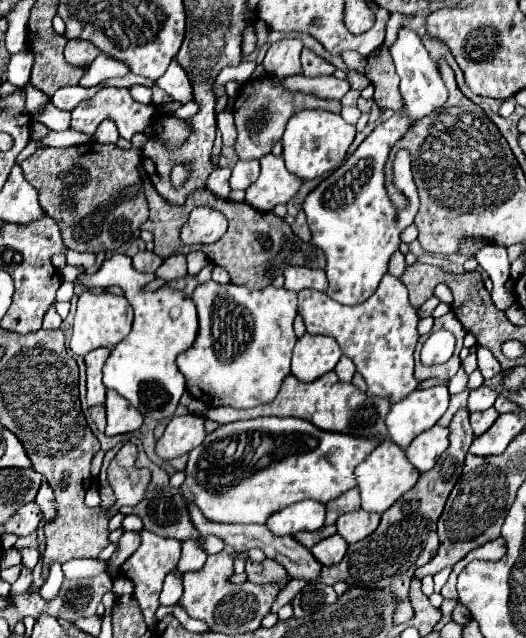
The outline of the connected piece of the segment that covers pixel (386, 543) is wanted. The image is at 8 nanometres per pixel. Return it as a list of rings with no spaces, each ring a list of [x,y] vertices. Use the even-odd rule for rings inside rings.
[[[460,410],[452,424],[450,424],[450,448],[446,450],[450,458],[444,458],[446,462],[436,462],[432,470],[426,474],[420,474],[416,486],[406,492],[396,504],[392,504],[390,510],[382,514],[382,522],[368,538],[350,544],[344,560],[340,564],[322,568],[320,576],[314,582],[322,584],[336,584],[346,582],[350,586],[362,586],[362,588],[390,588],[398,596],[398,608],[394,614],[394,622],[408,622],[414,612],[408,600],[408,586],[414,576],[414,570],[418,566],[424,566],[430,562],[438,550],[438,536],[436,536],[436,522],[444,510],[446,498],[454,484],[458,482],[462,468],[464,468],[464,456],[472,444],[472,428],[468,422],[468,412]]]

